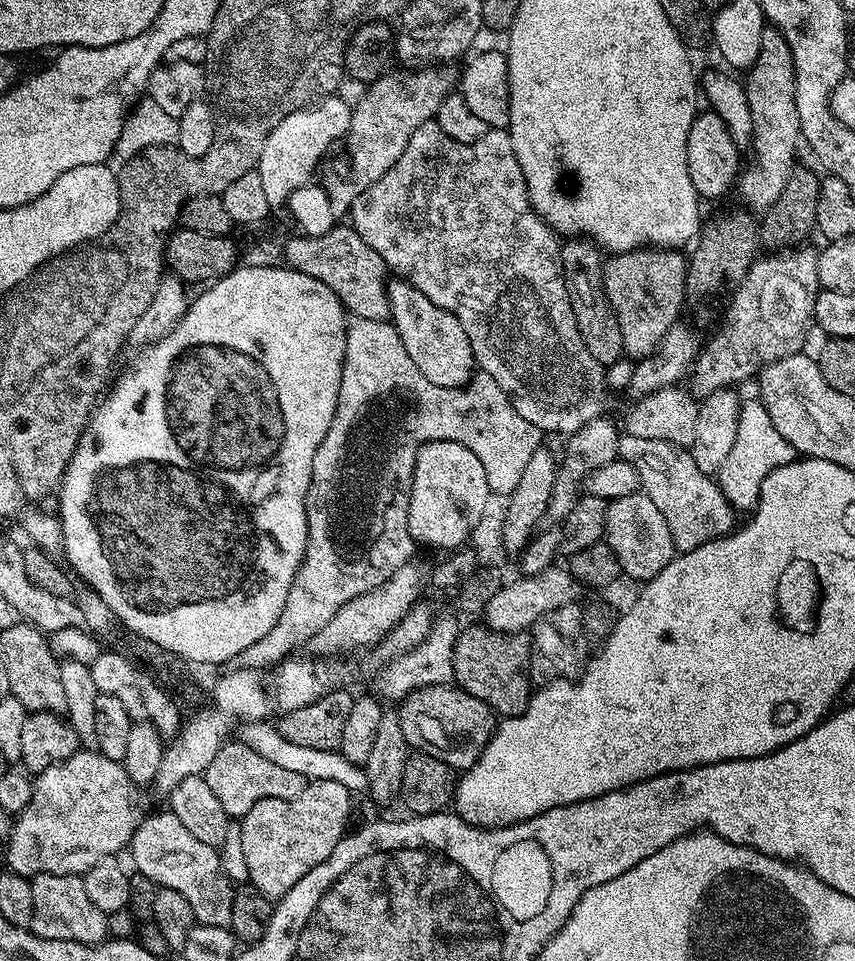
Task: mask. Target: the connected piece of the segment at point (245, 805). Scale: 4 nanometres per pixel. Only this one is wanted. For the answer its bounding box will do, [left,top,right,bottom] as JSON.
[202,742,306,818]

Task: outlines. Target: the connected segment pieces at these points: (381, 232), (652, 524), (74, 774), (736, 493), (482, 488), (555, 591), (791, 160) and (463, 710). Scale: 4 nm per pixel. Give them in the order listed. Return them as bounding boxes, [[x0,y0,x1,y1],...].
[[350,119,604,434],[604,490,677,582],[7,750,146,878],[718,399,794,510],[408,440,488,549],[482,566,582,632],[738,27,801,214],[398,683,498,770]]

